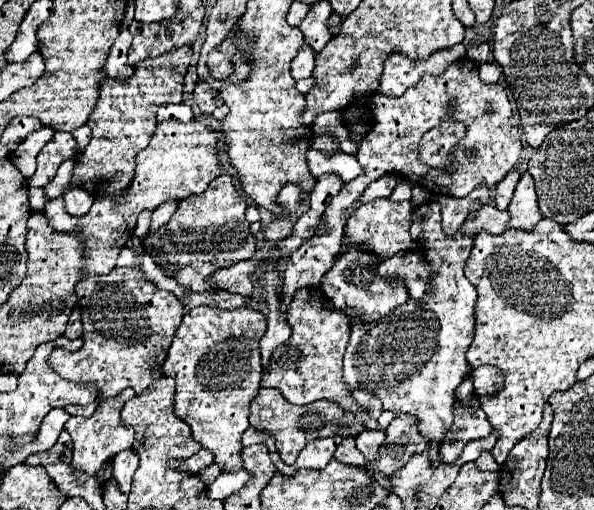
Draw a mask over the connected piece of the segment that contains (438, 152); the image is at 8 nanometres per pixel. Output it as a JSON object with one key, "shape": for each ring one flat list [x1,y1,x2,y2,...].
{"shape":[[445,120,443,124,423,134,419,144,419,158,437,170,447,170,451,164,451,154,465,138,465,132,465,124,457,120]]}

